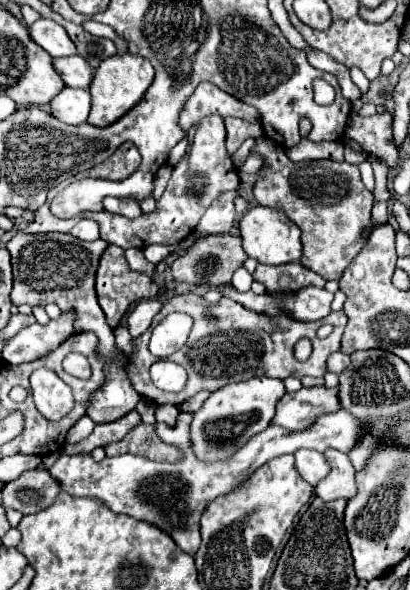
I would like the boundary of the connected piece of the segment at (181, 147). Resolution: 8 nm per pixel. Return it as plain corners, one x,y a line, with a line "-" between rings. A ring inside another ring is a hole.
183,138
180,142
178,142
173,149
170,151
170,155
168,156
169,163
173,164
172,166
175,166
182,157
187,153
189,148
189,143
187,138

